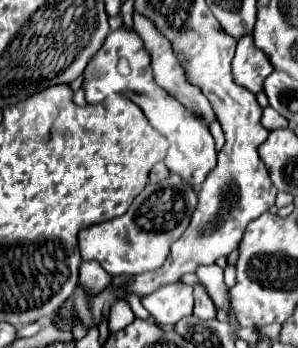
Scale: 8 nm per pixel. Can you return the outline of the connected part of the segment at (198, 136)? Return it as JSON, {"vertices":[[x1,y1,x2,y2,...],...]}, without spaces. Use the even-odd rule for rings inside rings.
{"vertices":[[122,25,118,31,110,31,110,35,106,37,106,43,102,43,102,51,98,51,94,59,90,59,82,75,84,75,82,89,86,93,86,103,92,103,92,105,102,103,112,93,128,95,132,101,138,103,138,107,142,107,150,125,168,139,170,147,164,159,166,167,178,173,190,185,194,187,202,185,206,175,216,167,214,139,206,123,202,123,198,115,194,115,192,111,186,111,186,107,182,107,182,103,178,103,174,95,166,95,166,91,162,91,162,87,154,83,154,75,150,71,150,53,142,45,142,39,136,35,134,29,126,29],[120,61,126,61,126,69,120,69]]}

